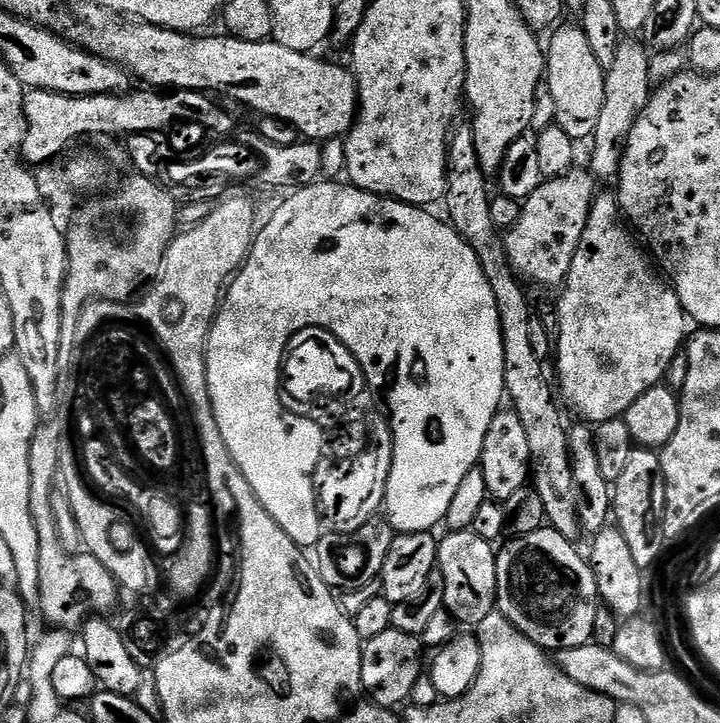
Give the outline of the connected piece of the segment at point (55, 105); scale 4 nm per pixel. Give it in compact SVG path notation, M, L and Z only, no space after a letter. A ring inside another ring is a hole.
M37 88L25 91L24 113L26 114L28 129L24 139L23 159L32 166L44 164L47 160L62 155L75 140L80 140L83 136L121 136L121 138L127 138L149 132L167 133L169 131L168 127L176 119L177 121L181 119L181 97L176 94L161 94L156 90L144 91L148 92L133 90L127 94L98 94L97 96L67 96L50 90L38 90Z

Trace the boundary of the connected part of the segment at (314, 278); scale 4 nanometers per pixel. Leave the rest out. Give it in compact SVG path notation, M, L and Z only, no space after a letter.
M317 182L309 188L297 188L292 196L272 217L268 225L257 231L252 241L252 251L247 260L240 265L239 272L227 285L226 295L212 322L208 335L208 389L212 399L214 418L218 422L218 430L222 430L222 438L234 458L234 462L242 470L246 482L254 490L258 502L270 515L290 534L290 538L298 547L312 550L320 543L316 536L316 508L312 508L312 480L308 480L308 472L312 472L312 464L316 464L316 452L320 452L322 430L312 428L312 424L304 424L304 420L296 420L296 416L287 416L280 412L280 404L276 404L276 364L280 364L280 348L292 340L292 335L305 326L321 324L324 328L332 328L342 343L353 352L360 364L368 368L368 378L378 386L383 386L392 400L392 412L396 416L396 468L392 470L392 488L384 488L388 496L384 500L384 508L389 512L390 523L397 533L432 532L435 524L443 525L450 508L450 502L458 491L458 486L472 468L477 467L482 454L482 442L486 442L486 430L490 430L490 422L501 411L505 403L504 391L504 355L502 354L502 326L498 318L498 306L494 302L494 290L490 290L490 282L486 274L482 274L482 266L474 254L474 250L463 240L451 224L431 216L431 211L415 204L404 204L400 200L390 200L383 196L375 196L373 192L364 192L351 183L324 184Z

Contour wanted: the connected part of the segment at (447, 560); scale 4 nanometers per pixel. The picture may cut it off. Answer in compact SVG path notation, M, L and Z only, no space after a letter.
M451 532L439 541L438 571L444 579L444 607L461 625L475 626L496 608L496 554L489 541L473 532Z

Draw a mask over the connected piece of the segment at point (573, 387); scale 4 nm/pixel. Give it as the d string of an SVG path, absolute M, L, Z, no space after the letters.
M601 191L597 195L596 201L592 204L592 213L586 222L586 230L582 230L582 242L578 242L578 250L574 254L574 262L570 262L570 274L568 275L568 279L564 281L562 291L559 293L559 295L561 294L560 309L556 312L556 320L560 323L560 337L557 335L554 340L554 361L556 360L557 372L555 372L555 375L558 377L558 392L562 397L563 403L565 405L568 403L580 415L577 417L581 421L587 422L592 426L601 424L607 420L621 419L626 409L634 402L638 402L638 398L642 398L642 394L646 394L646 390L650 390L653 386L663 381L670 362L680 353L686 344L686 332L684 336L686 317L684 315L684 308L680 305L680 299L676 297L676 289L661 279L657 269L654 267L653 261L646 255L645 249L641 245L640 249L632 241L631 235L633 236L633 233L630 231L629 225L622 219L617 193L615 191Z

